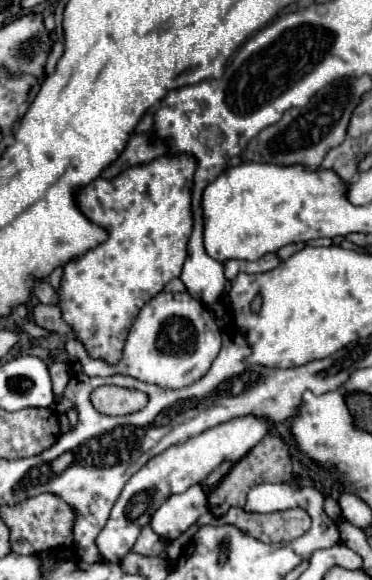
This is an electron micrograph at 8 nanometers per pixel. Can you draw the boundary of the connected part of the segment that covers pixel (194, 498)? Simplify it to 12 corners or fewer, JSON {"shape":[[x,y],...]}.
{"shape":[[200,485],[172,495],[150,520],[155,533],[178,538],[208,511]]}

